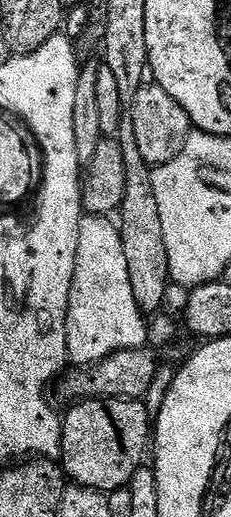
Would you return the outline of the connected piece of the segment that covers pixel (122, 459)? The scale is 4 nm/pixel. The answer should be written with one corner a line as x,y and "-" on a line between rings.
85,399
76,402
62,416
61,466
64,475
74,486
110,493
126,488
133,473
144,466
153,443
153,415
147,412
146,402
137,399

